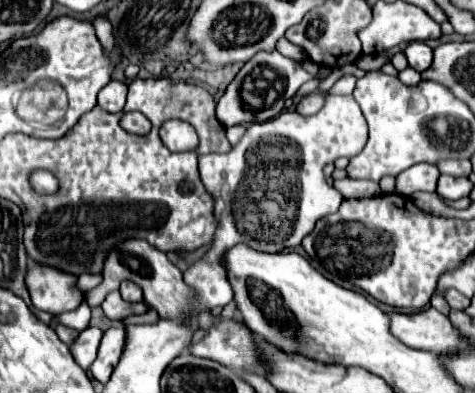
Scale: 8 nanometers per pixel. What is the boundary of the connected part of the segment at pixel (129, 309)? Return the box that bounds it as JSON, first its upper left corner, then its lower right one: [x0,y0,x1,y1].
[101,291,147,319]

